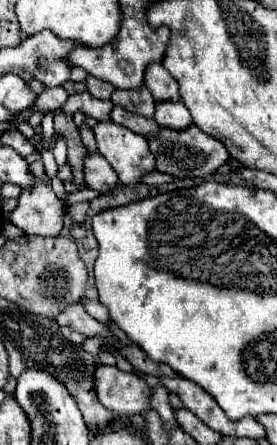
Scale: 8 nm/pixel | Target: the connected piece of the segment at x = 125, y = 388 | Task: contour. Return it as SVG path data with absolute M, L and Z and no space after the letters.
M98 363L94 371L94 389L104 407L114 415L128 417L150 409L150 387L142 377L124 373L118 367Z

